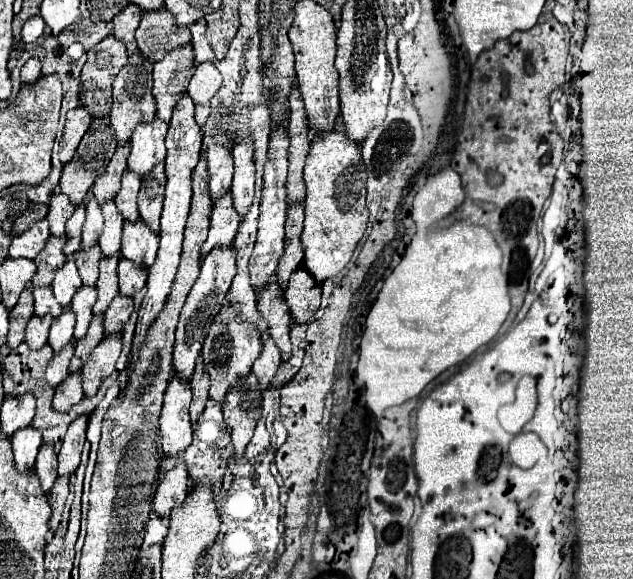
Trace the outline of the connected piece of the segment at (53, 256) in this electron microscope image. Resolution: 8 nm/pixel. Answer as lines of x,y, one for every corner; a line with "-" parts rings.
51,236
47,240
47,246
41,250
41,254
35,258
37,272
33,276
33,286
51,286
55,272
65,264
65,254
63,254
65,238
55,238

